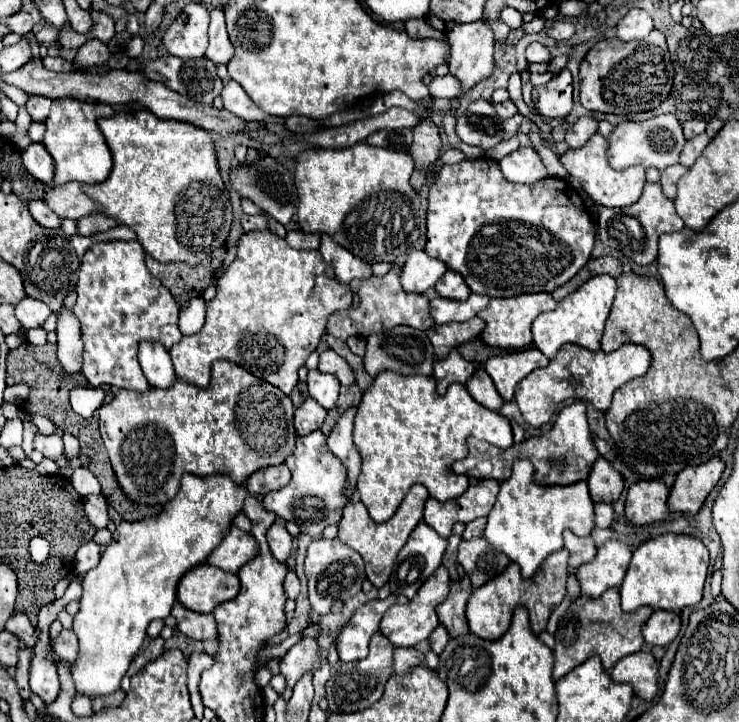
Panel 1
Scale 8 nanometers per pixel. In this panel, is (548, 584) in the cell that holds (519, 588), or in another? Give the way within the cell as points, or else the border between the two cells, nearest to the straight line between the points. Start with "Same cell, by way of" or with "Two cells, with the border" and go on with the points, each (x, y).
Same cell, by way of (534, 590)

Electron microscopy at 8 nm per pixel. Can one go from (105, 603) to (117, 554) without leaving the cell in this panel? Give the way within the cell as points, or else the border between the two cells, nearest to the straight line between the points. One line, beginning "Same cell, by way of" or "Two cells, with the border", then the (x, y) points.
Same cell, by way of (112, 579)

